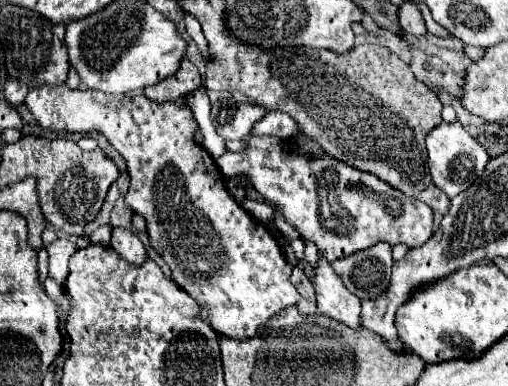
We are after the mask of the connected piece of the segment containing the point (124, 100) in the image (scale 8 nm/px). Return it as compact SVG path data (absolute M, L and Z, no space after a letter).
M66 82L60 86L34 86L24 104L36 118L38 126L52 132L88 132L96 130L104 134L110 144L124 156L130 174L130 190L126 204L148 222L150 246L164 258L172 270L172 280L180 284L190 296L204 306L204 318L210 326L236 340L248 340L264 326L278 310L294 306L300 300L300 292L290 282L292 266L282 256L280 244L262 222L254 218L226 192L220 172L216 172L214 158L194 140L198 122L186 102L178 98L174 102L152 102L146 96L106 94L100 90L72 90Z

